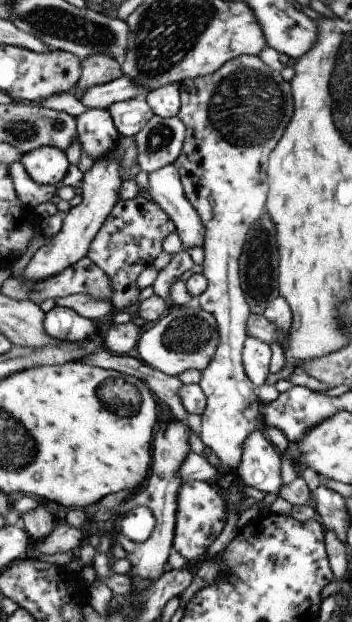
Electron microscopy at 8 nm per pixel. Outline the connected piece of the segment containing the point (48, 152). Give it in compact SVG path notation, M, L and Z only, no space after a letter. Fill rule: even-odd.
M43 146L25 152L19 160L33 182L39 185L56 185L65 178L70 163L66 152Z

